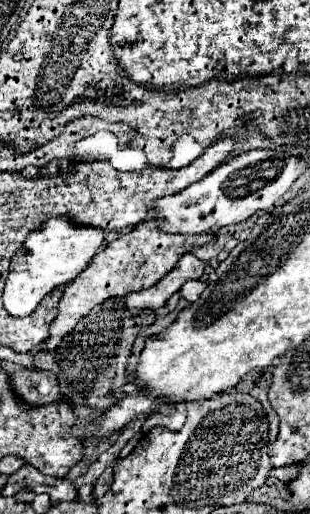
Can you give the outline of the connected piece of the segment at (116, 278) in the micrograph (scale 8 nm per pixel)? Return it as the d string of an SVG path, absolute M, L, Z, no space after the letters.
M141 222L131 234L121 234L117 240L113 240L101 254L95 256L95 260L75 278L73 284L65 286L63 298L59 302L59 314L51 322L51 336L41 344L43 350L55 350L55 346L61 342L65 334L69 334L75 324L85 318L97 304L105 302L113 296L125 296L129 292L139 292L145 288L151 288L155 282L159 282L185 252L191 252L193 246L203 246L211 242L211 234L197 234L197 236L185 236L185 234L165 234L157 230L155 222Z

